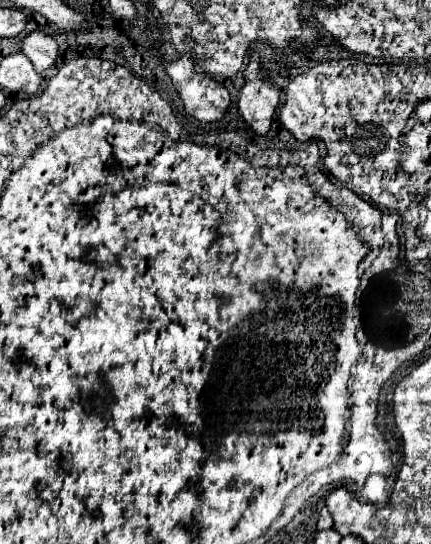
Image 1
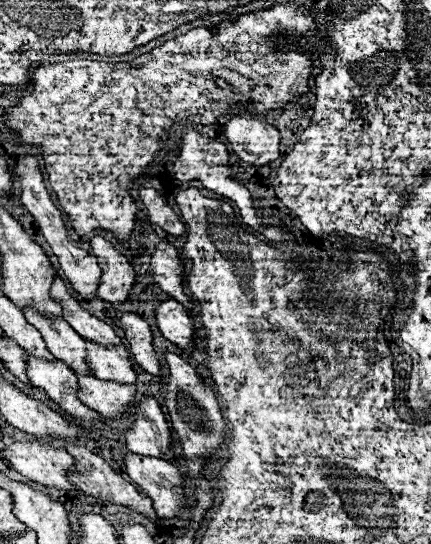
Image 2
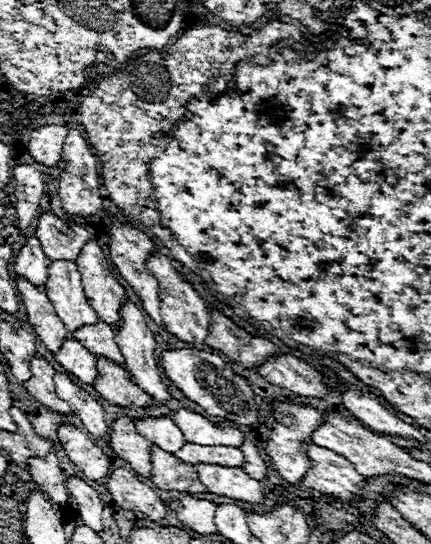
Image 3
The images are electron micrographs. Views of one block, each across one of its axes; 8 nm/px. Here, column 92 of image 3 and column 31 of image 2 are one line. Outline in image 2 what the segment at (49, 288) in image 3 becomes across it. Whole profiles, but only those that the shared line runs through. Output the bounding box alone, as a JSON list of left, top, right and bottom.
[24,308,94,376]

